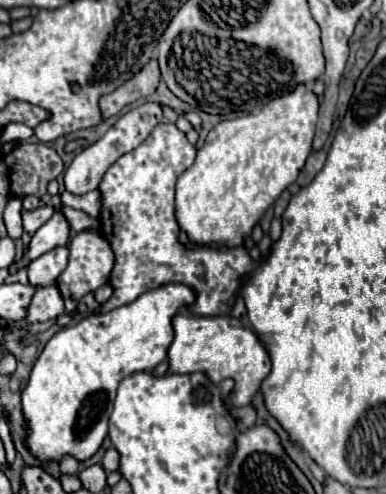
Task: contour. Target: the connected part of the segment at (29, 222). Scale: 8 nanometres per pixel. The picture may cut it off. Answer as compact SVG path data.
M40 205L38 209L32 209L32 211L22 209L22 221L24 221L22 241L24 241L24 245L28 245L28 241L36 233L36 229L40 229L52 217L52 213L54 213L52 205Z

